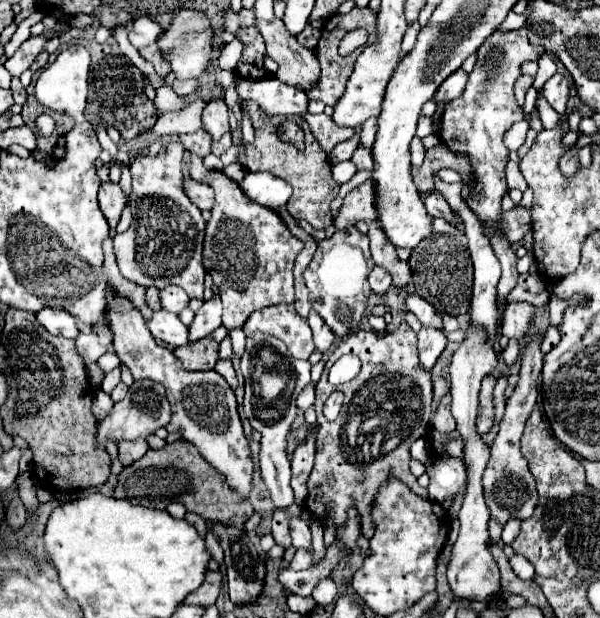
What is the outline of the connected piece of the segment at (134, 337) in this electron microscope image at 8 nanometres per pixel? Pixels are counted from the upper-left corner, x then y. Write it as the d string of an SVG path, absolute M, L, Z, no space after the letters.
M107 287L107 323L113 333L113 347L123 365L127 365L135 379L153 379L163 383L167 389L167 399L173 409L173 417L165 427L169 433L179 431L183 441L189 441L201 451L201 457L209 461L219 473L225 475L229 487L241 495L249 497L251 479L253 479L253 461L251 449L243 433L243 425L237 413L237 399L229 383L217 371L187 371L181 361L173 355L171 349L155 343L153 335L147 331L143 315L113 287Z

